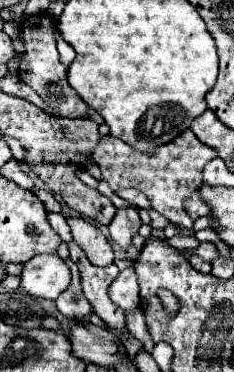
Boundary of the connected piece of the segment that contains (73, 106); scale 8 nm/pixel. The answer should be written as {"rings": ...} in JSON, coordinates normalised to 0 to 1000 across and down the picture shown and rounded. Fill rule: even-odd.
{"rings":[[[128,43],[94,70],[94,108],[111,118],[111,145],[94,156],[77,204],[120,226],[205,285],[239,290],[274,317],[376,317],[368,274],[333,269],[316,242],[282,220],[282,177],[248,156],[239,108],[231,108],[231,59],[205,43]]]}

